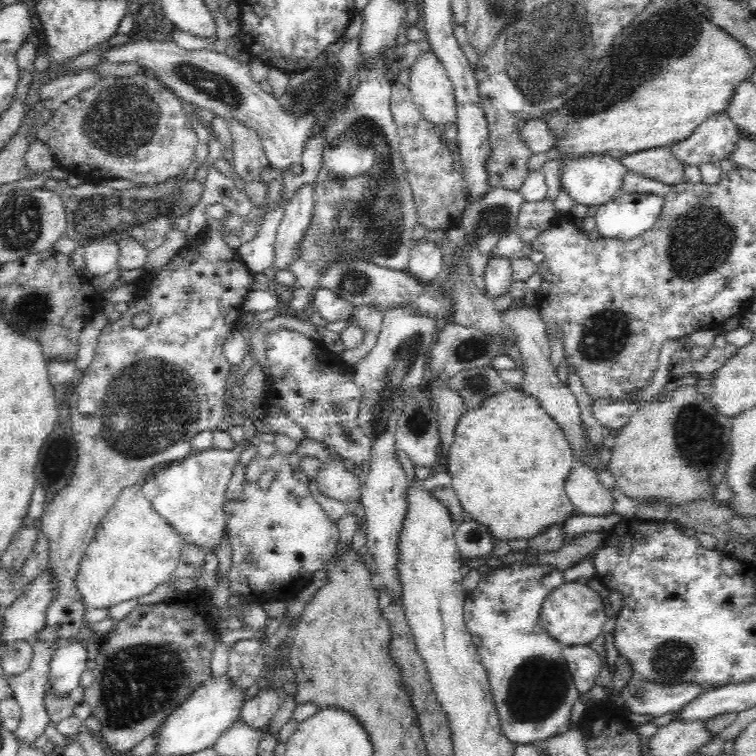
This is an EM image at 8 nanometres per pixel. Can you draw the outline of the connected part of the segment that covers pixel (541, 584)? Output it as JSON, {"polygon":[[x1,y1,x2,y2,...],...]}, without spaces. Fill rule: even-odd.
{"polygon":[[524,559,511,564,494,562,493,568,481,575,480,582,467,593,463,604,466,630,488,678,488,689,498,712,499,727,510,744,540,744,558,735,570,722,571,709,580,696,562,656,562,646,541,627,539,617,544,597,556,585,564,582,563,574,560,568,538,561]]}

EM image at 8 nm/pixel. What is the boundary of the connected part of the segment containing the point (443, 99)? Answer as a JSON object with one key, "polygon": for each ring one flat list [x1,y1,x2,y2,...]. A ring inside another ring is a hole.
{"polygon":[[431,50,420,52,408,72,412,102,434,124,455,122,455,94,444,63]]}

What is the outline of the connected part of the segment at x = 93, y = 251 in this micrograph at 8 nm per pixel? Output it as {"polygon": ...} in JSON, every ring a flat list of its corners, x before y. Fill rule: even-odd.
{"polygon":[[110,237,92,240,85,245,85,267,96,276,104,276,118,267,119,244]]}

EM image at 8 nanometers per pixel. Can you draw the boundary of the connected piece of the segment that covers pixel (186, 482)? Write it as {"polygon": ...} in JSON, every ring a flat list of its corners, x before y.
{"polygon":[[236,445,234,450,209,448,188,454,184,460,169,463,155,469,140,487,144,496,151,500,160,513,180,535,185,547,197,548,206,555,216,556,226,540,226,519,221,509,227,487,232,478,234,464,242,457,245,446]]}

